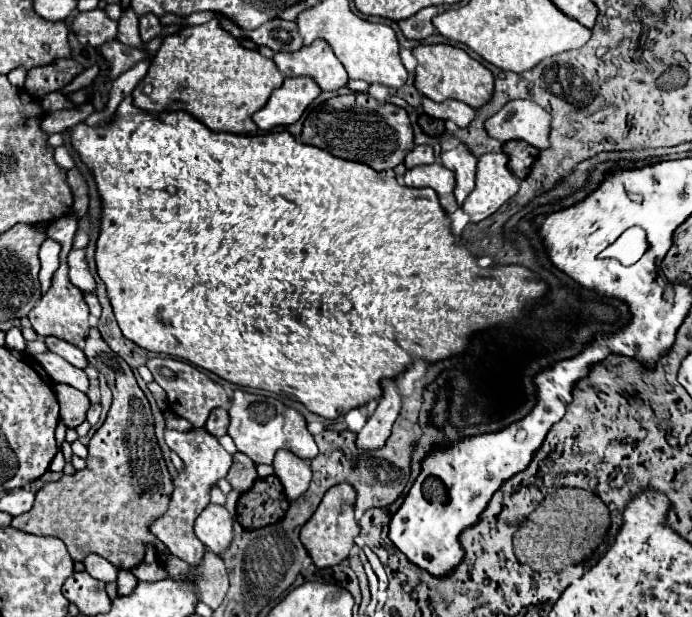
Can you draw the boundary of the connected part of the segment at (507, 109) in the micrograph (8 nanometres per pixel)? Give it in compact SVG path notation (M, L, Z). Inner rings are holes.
M511 100L485 122L487 134L499 142L525 140L531 146L549 148L551 114L533 100Z

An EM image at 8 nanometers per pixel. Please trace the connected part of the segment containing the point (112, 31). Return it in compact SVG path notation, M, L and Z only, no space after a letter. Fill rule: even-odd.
M91 10L91 12L79 12L71 22L71 32L79 38L81 44L87 46L101 46L109 40L115 40L117 36L117 22L107 18L103 10Z

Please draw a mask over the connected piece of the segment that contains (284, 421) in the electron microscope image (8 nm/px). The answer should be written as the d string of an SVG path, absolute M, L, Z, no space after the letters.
M235 390L231 398L229 418L231 418L231 424L227 434L233 438L237 450L249 456L255 464L271 464L277 450L289 450L303 460L313 460L319 454L317 444L311 432L307 430L305 418L297 410L285 406L279 400Z

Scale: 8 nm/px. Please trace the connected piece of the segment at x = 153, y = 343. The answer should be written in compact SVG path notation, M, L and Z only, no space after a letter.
M131 96L121 100L121 106L117 110L117 118L113 120L113 124L109 126L85 126L83 122L77 124L75 128L71 128L71 138L73 138L73 148L79 152L81 160L91 168L97 188L101 192L103 198L103 218L101 218L101 234L97 240L97 250L95 250L95 262L97 262L97 272L101 276L101 280L107 284L107 292L109 292L109 300L113 306L113 314L115 320L123 332L125 338L129 338L131 342L135 342L137 346L149 350L149 352L159 352L159 354L169 354L169 356L177 356L181 360L191 362L197 368L209 370L213 374L217 374L219 378L233 382L237 386L249 386L249 388L261 388L261 390L269 390L275 394L289 394L291 400L301 402L309 412L321 416L321 418L329 418L335 420L339 416L345 416L349 410L359 408L371 400L379 400L381 398L381 380L383 378L397 378L399 374L403 374L409 364L413 364L415 360L425 360L427 364L435 364L439 360L451 358L451 356L463 356L469 350L469 340L483 330L491 330L491 328L507 328L511 334L519 332L519 320L523 320L531 308L535 304L545 304L545 294L549 292L549 286L529 268L511 264L511 266L489 266L489 268L479 268L475 256L465 248L463 242L457 242L457 236L453 236L451 232L451 218L445 214L445 210L441 208L437 194L431 188L409 188L409 186L399 186L395 176L389 176L387 172L375 172L373 168L359 164L359 162L349 162L349 160L341 160L331 156L329 152L321 150L321 148L313 148L307 144L299 144L287 130L283 132L269 132L269 134L259 134L259 136L251 136L251 134L217 134L209 128L205 128L199 120L195 120L193 116L189 116L187 112L163 112L163 114L147 114L141 112L139 108L133 106Z

